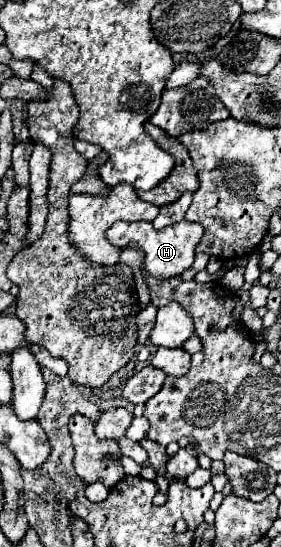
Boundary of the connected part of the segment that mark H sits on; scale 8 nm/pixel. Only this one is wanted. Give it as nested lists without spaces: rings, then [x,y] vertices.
[[[188,220],[170,224],[162,230],[154,230],[154,226],[150,222],[116,222],[108,230],[108,240],[110,240],[110,244],[114,244],[118,248],[126,248],[130,242],[136,242],[146,254],[146,274],[170,278],[170,276],[182,276],[182,272],[192,266],[194,250],[198,246],[202,234],[204,234],[202,226],[188,222]]]

